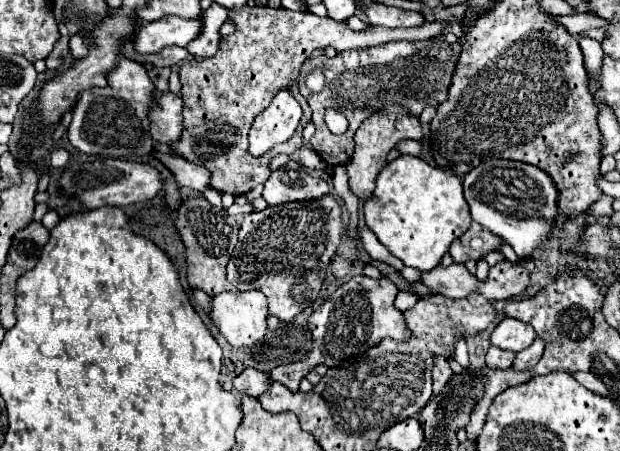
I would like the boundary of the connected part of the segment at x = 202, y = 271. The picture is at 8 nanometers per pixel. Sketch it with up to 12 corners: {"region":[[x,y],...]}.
{"region":[[204,197],[180,203],[174,227],[186,279],[208,295],[238,289],[226,263],[238,225]]}

